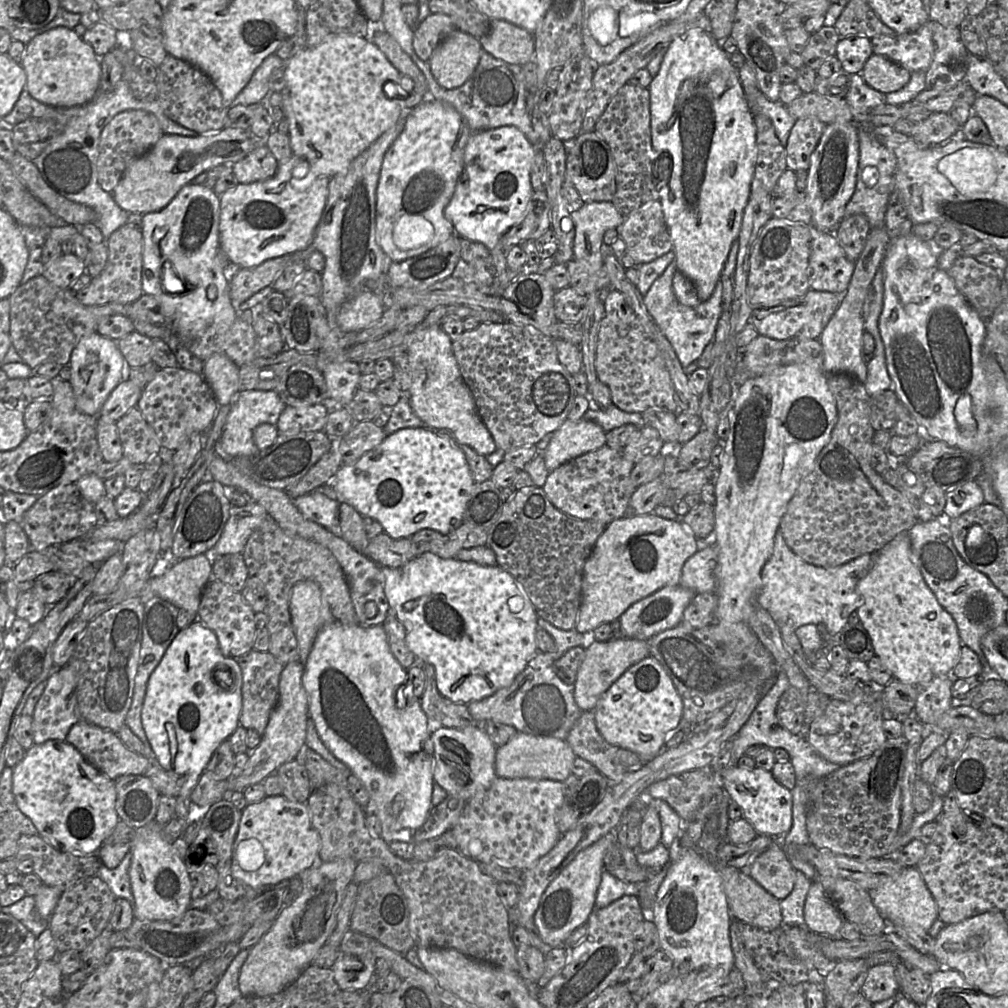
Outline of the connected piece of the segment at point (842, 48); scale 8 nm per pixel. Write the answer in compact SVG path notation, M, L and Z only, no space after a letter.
M863 35L841 37L836 46L835 56L842 66L842 71L847 75L861 74L871 55L873 52L870 39Z

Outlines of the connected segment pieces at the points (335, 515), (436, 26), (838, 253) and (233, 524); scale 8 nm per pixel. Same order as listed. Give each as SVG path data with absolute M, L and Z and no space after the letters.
M311 492L293 499L302 515L312 520L336 536L342 536L340 528L340 504L320 492Z
M440 13L429 14L413 32L413 49L417 56L427 62L433 51L449 34L456 30L453 20Z
M810 226L811 248L809 256L809 288L820 292L843 295L852 279L855 262L850 261L832 232L821 232Z
M250 500L245 506L232 506L230 516L218 542L205 553L212 559L231 553L242 553L250 535L271 516L259 503Z

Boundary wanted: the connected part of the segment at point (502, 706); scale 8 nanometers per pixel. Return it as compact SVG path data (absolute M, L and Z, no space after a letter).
M540 617L537 628L545 630L554 639L556 651L537 652L509 686L480 701L470 702L467 708L477 723L493 720L511 725L518 732L565 740L583 711L575 703L574 685L564 683L557 676L554 664L570 648L582 646L586 649L595 640L592 632L581 634L575 629L561 630Z

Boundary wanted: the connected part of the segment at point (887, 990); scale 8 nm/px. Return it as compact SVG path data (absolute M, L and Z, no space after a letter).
M878 964L869 968L861 991L871 1003L889 999L901 992L894 966Z

